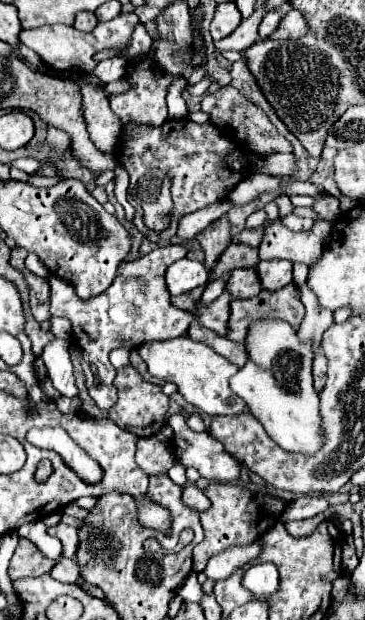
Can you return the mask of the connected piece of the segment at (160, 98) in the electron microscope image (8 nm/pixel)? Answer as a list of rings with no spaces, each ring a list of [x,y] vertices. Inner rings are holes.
[[[141,56],[125,64],[125,78],[129,80],[129,90],[121,94],[109,94],[111,110],[121,118],[121,122],[143,122],[153,126],[163,124],[167,120],[167,88],[173,80],[183,78],[183,74],[171,74],[153,56]]]

